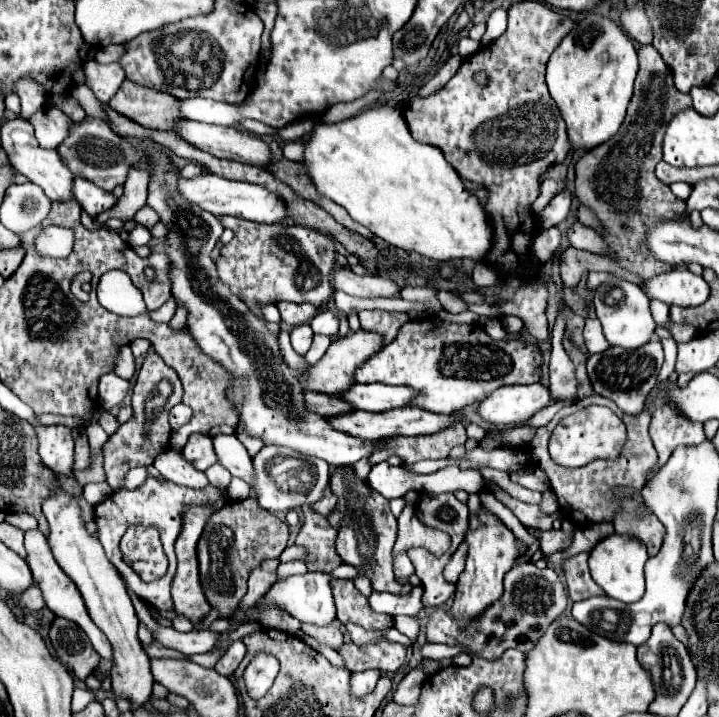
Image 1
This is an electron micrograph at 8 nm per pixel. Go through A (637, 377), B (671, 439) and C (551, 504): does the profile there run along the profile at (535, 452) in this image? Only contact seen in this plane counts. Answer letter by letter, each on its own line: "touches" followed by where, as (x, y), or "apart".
A: touches (618, 406)
B: touches (652, 445)
C: touches (556, 498)

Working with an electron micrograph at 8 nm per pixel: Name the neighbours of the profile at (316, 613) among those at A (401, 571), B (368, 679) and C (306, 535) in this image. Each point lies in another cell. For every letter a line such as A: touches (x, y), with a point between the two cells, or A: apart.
A: apart
B: apart
C: touches (321, 571)

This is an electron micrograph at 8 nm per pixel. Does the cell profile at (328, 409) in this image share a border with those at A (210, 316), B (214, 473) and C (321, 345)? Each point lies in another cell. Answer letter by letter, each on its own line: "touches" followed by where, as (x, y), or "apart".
A: touches (308, 408)
B: apart
C: apart

